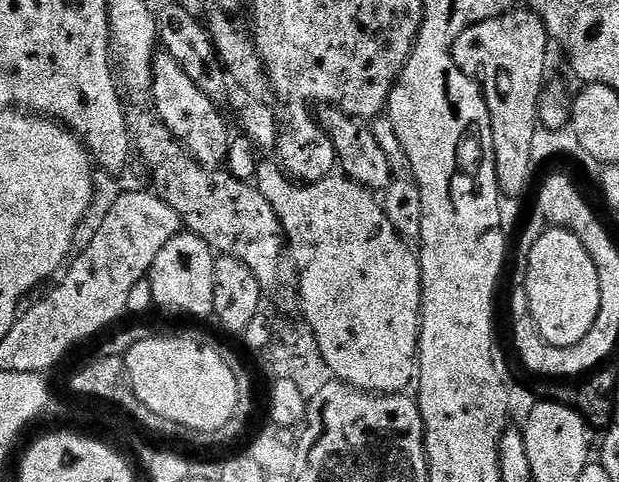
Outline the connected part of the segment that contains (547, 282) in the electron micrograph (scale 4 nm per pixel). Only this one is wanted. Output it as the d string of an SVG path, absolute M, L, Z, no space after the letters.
M548 229L531 244L528 274L522 282L528 312L543 341L554 347L570 347L586 339L586 331L590 331L594 319L598 319L600 284L598 271L594 271L594 259L590 259L580 238L568 229Z

